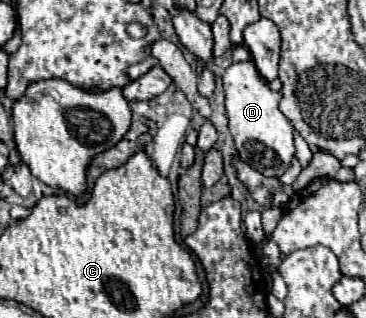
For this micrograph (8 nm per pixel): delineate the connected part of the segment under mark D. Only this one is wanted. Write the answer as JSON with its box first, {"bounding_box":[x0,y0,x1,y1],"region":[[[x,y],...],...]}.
{"bounding_box":[223,61,295,177],"region":[[[253,61],[233,63],[223,75],[223,89],[225,89],[225,111],[229,119],[229,131],[233,135],[239,157],[259,173],[265,173],[271,167],[273,177],[281,177],[291,167],[291,161],[295,157],[295,143],[293,143],[295,129],[291,121],[277,107],[281,93],[269,89],[267,81],[261,79]]]}

